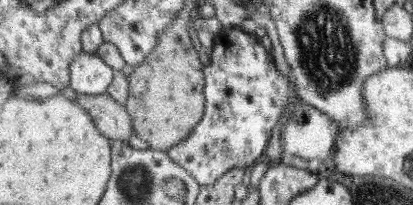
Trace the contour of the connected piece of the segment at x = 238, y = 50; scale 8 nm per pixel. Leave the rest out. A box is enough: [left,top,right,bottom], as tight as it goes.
[168,27,299,187]

